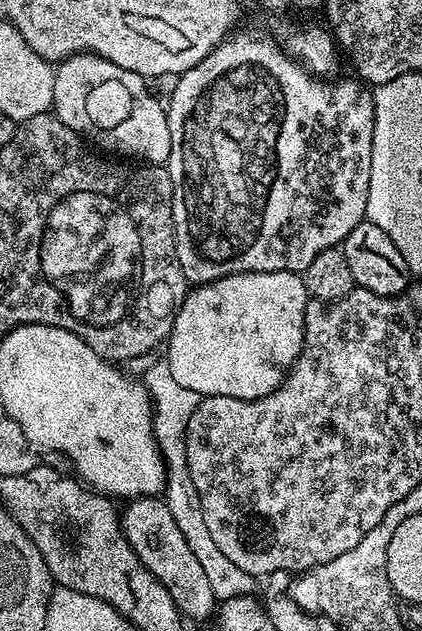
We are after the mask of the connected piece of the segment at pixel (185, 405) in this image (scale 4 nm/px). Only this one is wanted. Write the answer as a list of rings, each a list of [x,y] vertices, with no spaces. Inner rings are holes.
[[[165,359],[151,364],[143,375],[143,382],[152,402],[152,429],[155,441],[159,445],[166,471],[166,487],[163,492],[163,500],[169,507],[169,513],[176,520],[177,527],[184,535],[188,546],[192,548],[193,555],[200,561],[208,577],[209,587],[212,588],[216,600],[228,601],[230,598],[250,596],[254,590],[254,576],[241,570],[235,563],[217,548],[213,541],[213,535],[206,526],[204,509],[201,507],[201,497],[197,493],[197,487],[189,475],[188,460],[185,456],[185,431],[189,418],[199,406],[201,400],[199,393],[190,391],[181,386],[174,378],[172,371]]]

